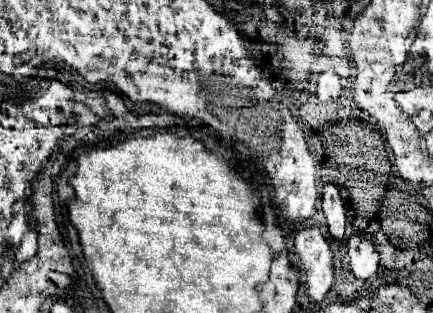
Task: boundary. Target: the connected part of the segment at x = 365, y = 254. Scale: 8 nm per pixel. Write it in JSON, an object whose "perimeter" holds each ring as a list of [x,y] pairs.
{"perimeter":[[[354,234],[348,240],[348,266],[356,278],[370,278],[378,270],[378,260],[378,250],[366,236]]]}

